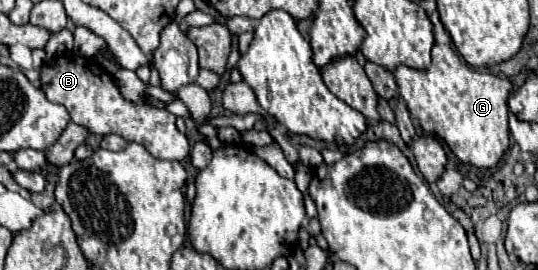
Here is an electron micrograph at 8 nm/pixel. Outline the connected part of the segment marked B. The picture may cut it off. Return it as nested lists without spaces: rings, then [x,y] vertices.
[[[78,55],[60,57],[52,63],[42,65],[40,81],[48,101],[64,105],[72,121],[80,127],[86,127],[94,135],[116,133],[126,141],[144,145],[150,155],[166,161],[182,161],[190,153],[188,139],[176,129],[176,117],[170,111],[126,101],[120,95],[110,73],[94,59],[84,59]]]

